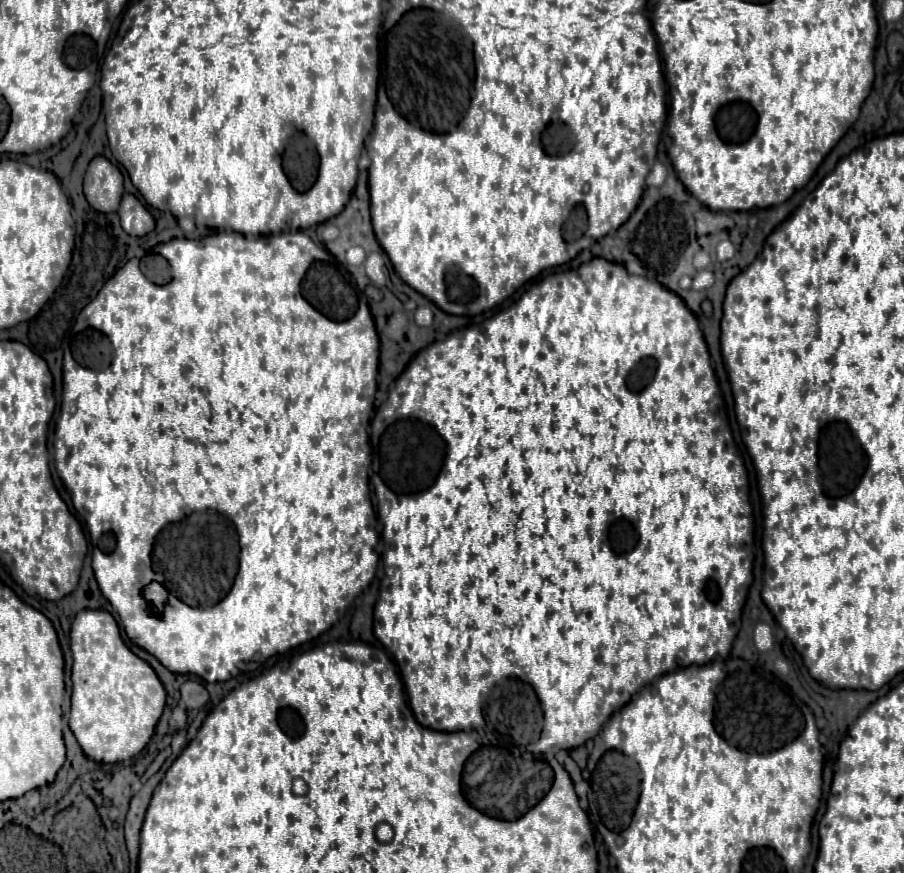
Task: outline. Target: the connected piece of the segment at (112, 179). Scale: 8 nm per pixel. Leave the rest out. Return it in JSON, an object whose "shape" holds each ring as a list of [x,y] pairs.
{"shape":[[[96,156],[84,176],[84,194],[98,212],[116,212],[124,194],[124,176],[108,158]]]}

